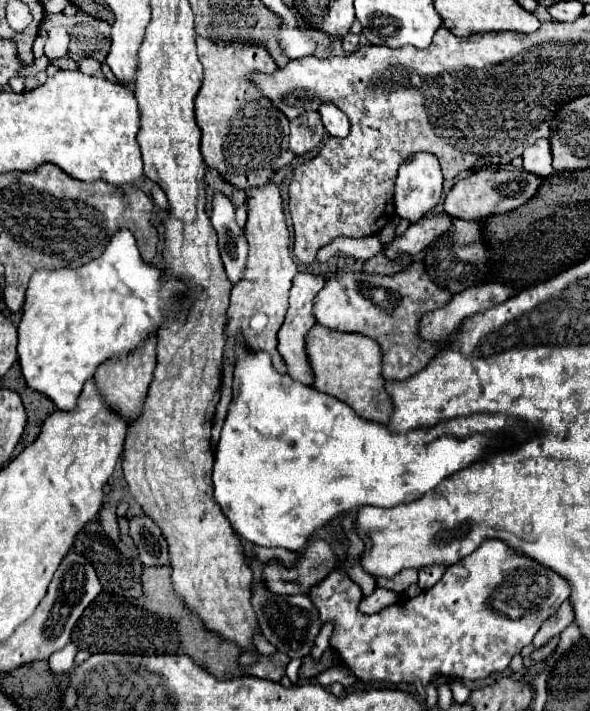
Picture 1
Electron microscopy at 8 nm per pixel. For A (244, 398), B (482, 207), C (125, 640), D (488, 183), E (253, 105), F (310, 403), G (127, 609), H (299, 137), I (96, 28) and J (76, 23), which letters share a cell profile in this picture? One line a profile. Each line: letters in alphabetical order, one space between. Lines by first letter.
A F
B D
C G
E
H
I J

